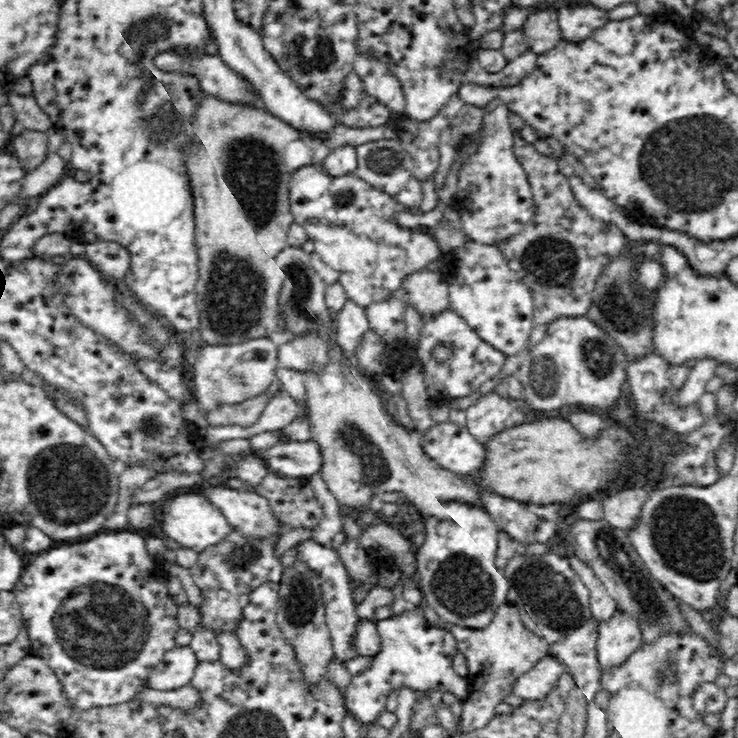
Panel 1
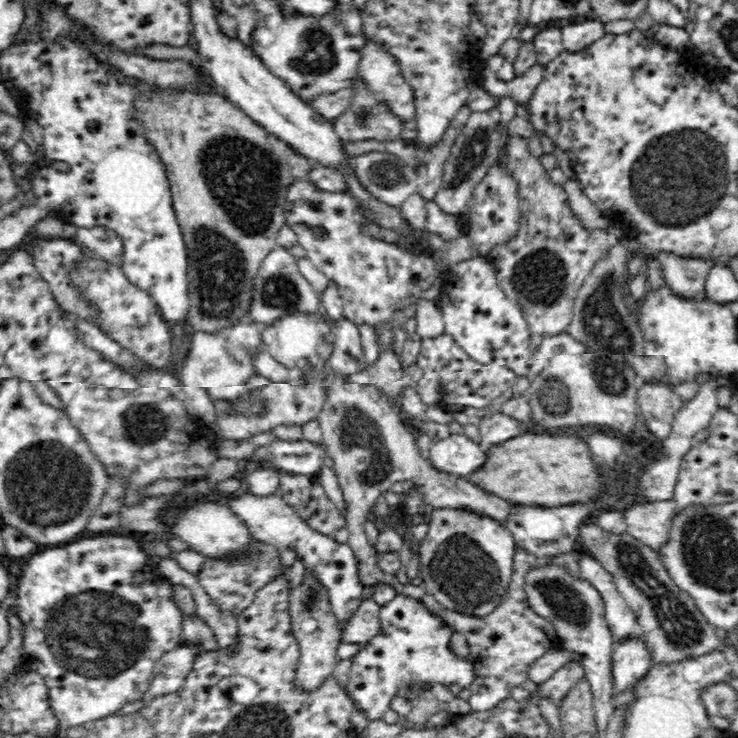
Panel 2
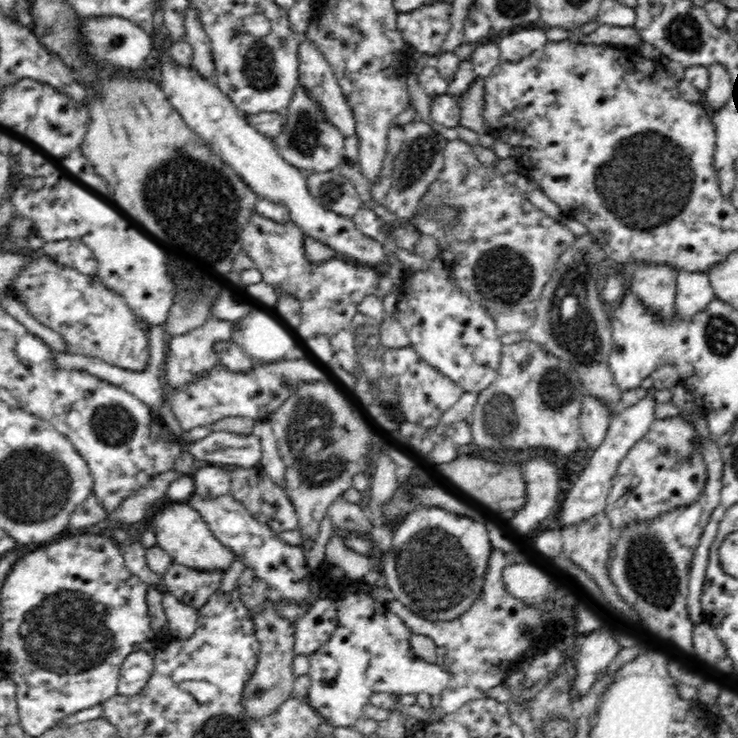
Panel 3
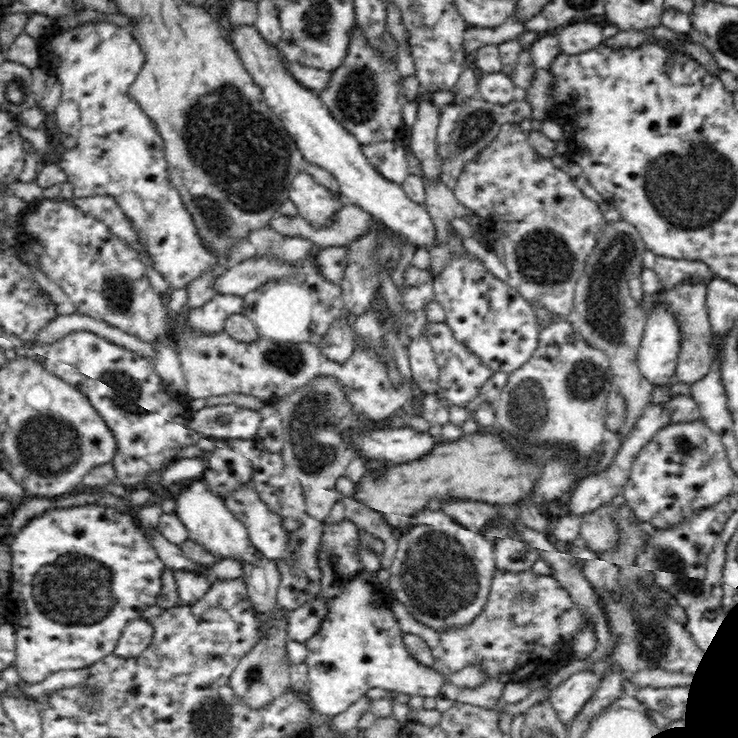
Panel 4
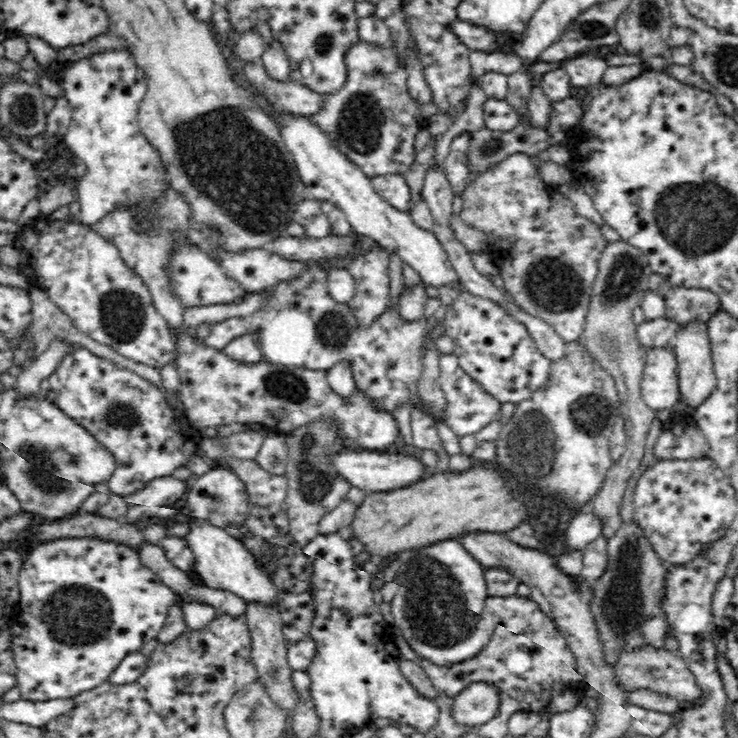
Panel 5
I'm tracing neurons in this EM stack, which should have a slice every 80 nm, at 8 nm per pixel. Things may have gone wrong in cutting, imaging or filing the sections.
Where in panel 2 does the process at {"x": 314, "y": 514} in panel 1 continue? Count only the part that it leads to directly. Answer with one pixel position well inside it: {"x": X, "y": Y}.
{"x": 305, "y": 493}

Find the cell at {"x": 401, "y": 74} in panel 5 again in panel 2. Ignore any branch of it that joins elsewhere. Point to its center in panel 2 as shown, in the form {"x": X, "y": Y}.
{"x": 367, "y": 120}

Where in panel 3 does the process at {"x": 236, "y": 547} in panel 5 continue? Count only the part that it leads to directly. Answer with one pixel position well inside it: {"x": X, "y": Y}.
{"x": 181, "y": 530}

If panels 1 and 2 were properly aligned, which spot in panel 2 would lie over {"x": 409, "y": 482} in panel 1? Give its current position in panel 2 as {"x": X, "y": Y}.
{"x": 411, "y": 474}

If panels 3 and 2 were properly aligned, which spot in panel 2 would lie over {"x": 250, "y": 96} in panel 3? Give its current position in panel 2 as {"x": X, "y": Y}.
{"x": 301, "y": 71}

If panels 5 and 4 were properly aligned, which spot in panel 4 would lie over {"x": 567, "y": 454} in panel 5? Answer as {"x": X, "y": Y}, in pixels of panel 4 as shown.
{"x": 562, "y": 423}

